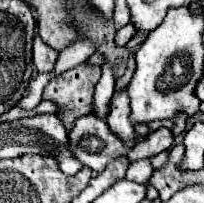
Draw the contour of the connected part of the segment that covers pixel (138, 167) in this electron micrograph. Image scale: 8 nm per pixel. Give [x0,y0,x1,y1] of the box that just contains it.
[126,158,154,184]

